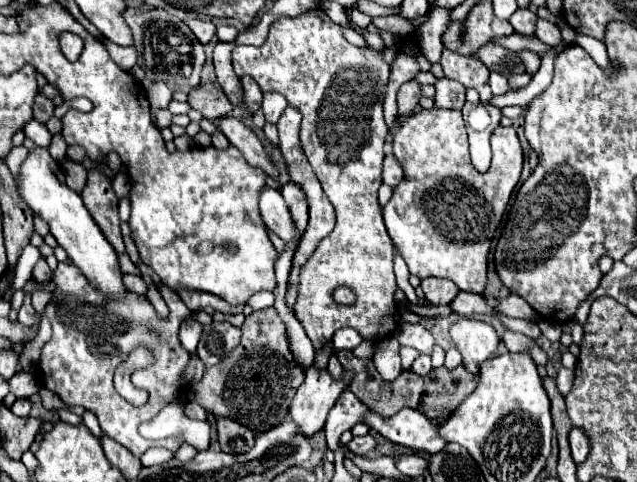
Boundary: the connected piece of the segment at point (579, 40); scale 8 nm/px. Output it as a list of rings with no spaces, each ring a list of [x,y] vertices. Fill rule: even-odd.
[[[576,33],[576,39],[574,39],[574,43],[576,45],[580,45],[582,49],[586,49],[588,53],[590,53],[590,57],[602,67],[602,69],[606,69],[608,71],[608,65],[610,65],[610,61],[608,61],[608,55],[606,55],[606,47],[604,47],[604,43],[602,41],[598,41],[598,39],[592,39],[592,37],[586,37],[586,35],[580,35],[580,33]]]

